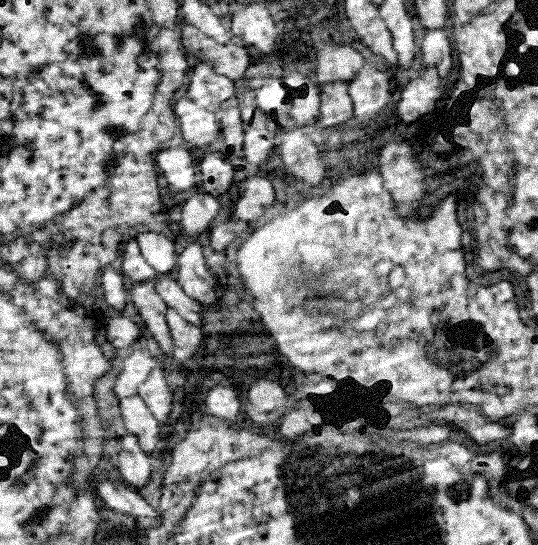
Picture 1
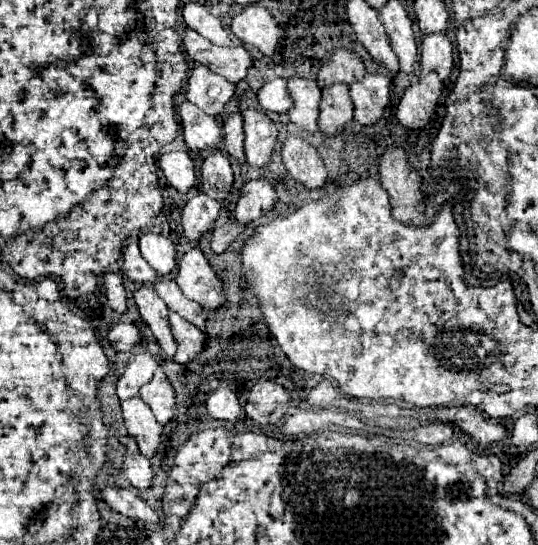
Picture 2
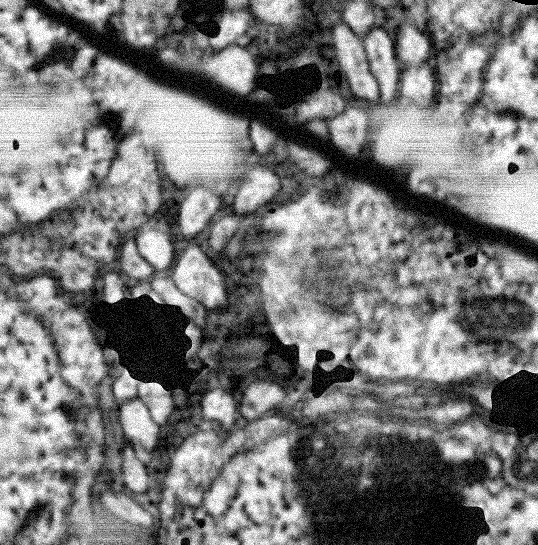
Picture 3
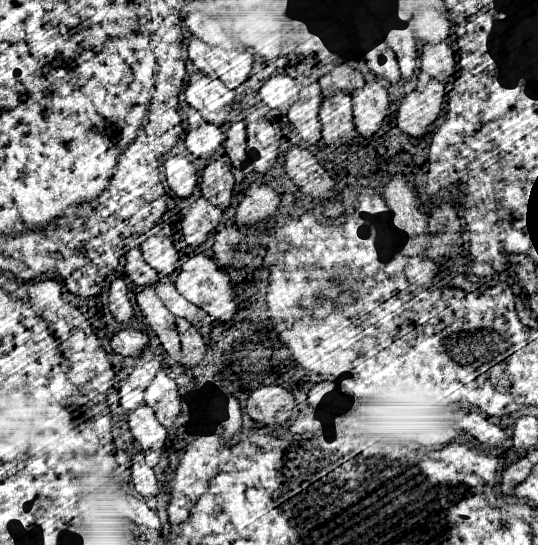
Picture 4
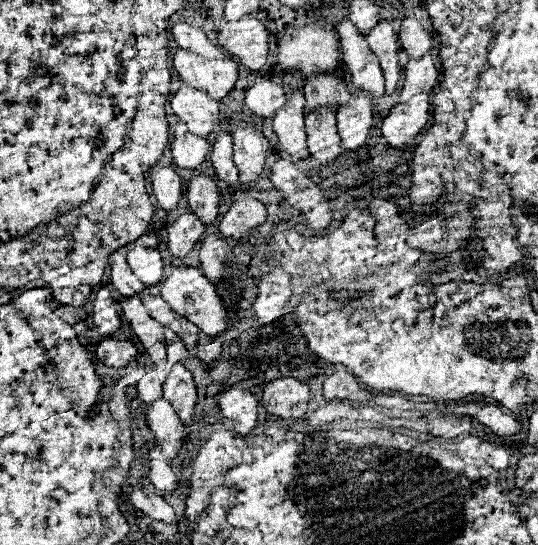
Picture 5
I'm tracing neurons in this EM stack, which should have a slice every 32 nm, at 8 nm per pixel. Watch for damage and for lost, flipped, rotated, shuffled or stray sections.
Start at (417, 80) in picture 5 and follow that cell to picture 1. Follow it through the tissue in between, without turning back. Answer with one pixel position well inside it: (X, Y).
(436, 50)

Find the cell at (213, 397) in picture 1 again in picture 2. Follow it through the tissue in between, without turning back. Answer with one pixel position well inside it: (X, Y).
(223, 405)

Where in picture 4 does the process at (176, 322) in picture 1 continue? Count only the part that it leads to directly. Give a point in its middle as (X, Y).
(194, 346)

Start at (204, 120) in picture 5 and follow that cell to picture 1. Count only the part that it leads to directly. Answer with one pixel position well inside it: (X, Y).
(208, 90)

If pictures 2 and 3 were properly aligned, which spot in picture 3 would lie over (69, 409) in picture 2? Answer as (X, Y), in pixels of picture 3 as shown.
(64, 407)

